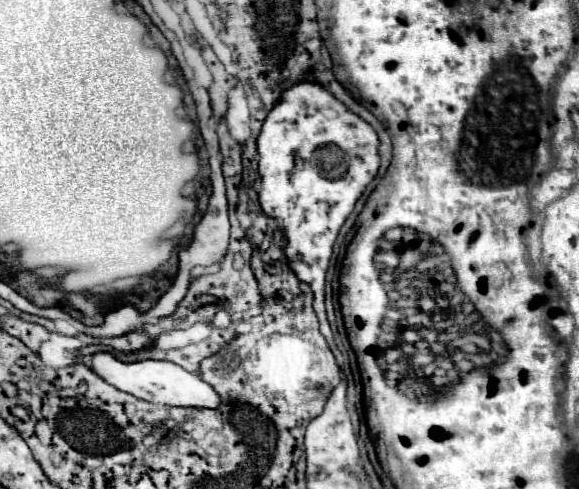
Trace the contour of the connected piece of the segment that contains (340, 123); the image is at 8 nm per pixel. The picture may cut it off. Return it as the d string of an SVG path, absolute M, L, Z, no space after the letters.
M306 80L288 86L280 94L280 100L266 116L262 132L258 136L258 172L262 178L262 190L258 194L260 206L266 216L282 222L282 250L294 274L312 288L314 310L320 320L320 332L334 352L338 350L324 310L324 276L338 230L354 210L354 204L364 192L364 188L374 180L378 172L378 144L378 134L366 120L358 118L358 114L354 114L352 110L346 110L346 104L338 102L338 98L334 98L334 94L326 90L326 86L318 86L318 82Z

